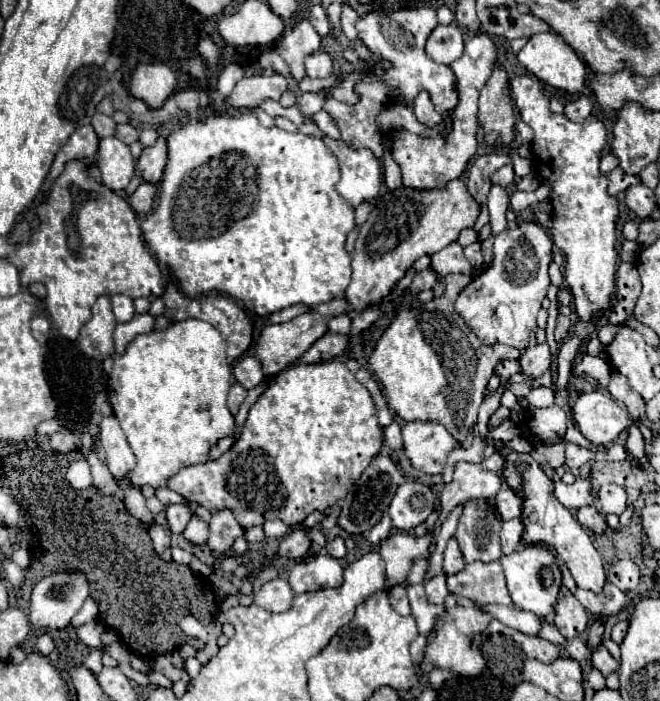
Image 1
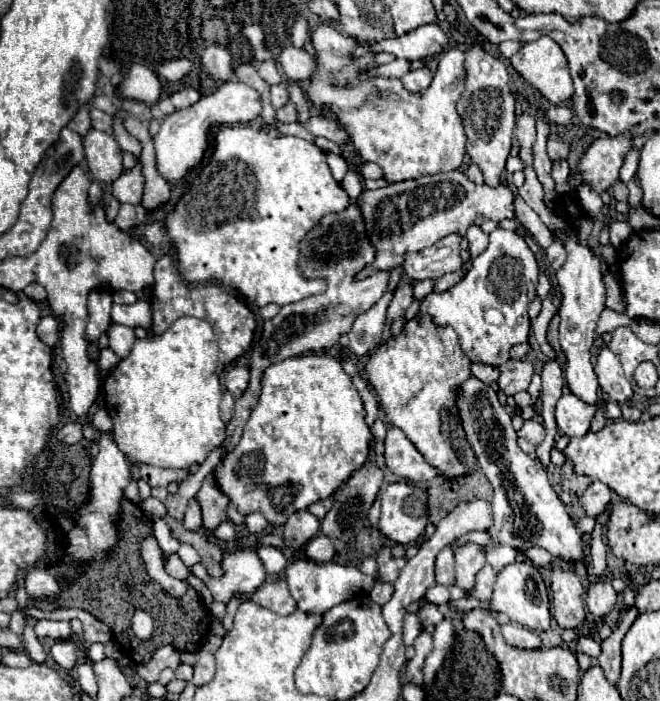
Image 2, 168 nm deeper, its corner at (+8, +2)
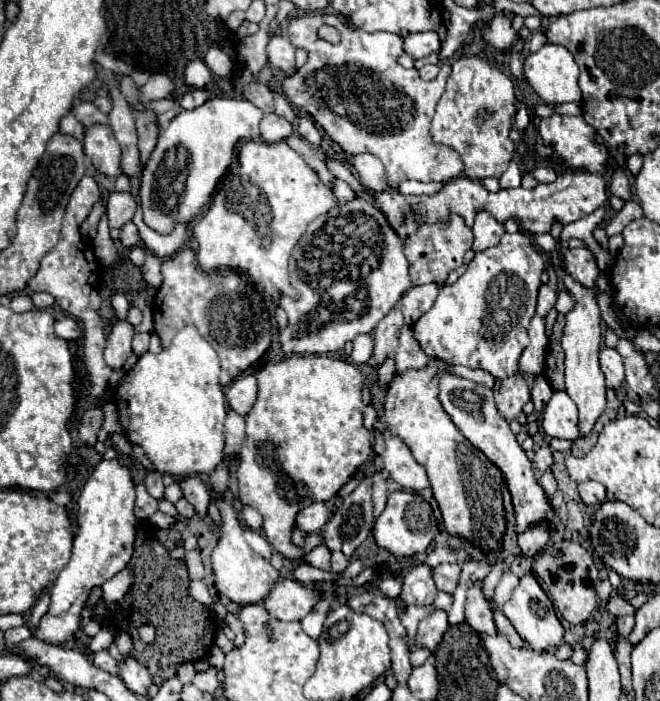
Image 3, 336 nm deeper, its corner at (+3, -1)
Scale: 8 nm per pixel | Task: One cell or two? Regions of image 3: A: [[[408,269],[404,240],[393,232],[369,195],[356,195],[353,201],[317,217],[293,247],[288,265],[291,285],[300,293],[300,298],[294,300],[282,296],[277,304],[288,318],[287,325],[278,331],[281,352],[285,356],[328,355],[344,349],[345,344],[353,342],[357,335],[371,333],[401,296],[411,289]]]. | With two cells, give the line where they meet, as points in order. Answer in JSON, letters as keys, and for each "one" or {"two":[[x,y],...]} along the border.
{"A":"one"}

